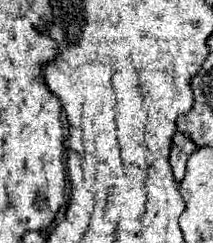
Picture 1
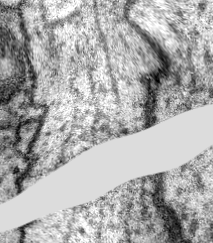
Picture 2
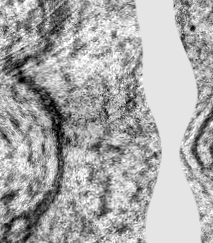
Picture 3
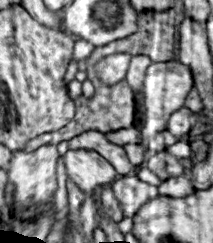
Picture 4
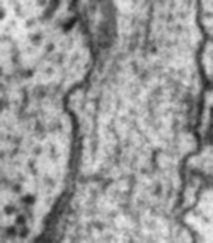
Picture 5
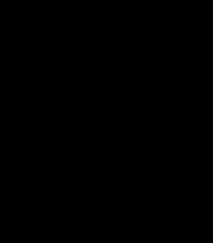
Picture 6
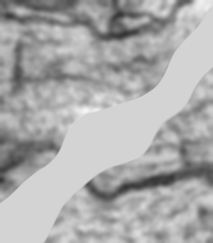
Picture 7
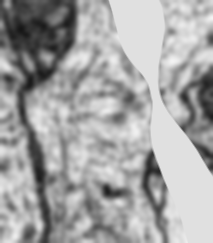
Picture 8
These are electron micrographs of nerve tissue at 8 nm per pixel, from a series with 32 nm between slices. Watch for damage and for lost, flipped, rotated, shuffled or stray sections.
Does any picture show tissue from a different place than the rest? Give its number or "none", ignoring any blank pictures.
4

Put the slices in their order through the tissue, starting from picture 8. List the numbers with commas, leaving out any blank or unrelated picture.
8, 1, 3, 2, 7, 5

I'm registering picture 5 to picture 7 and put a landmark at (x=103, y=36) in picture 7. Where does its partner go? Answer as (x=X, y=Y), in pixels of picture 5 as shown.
(x=183, y=158)

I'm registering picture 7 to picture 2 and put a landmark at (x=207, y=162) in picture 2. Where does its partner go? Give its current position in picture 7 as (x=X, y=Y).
(x=165, y=223)

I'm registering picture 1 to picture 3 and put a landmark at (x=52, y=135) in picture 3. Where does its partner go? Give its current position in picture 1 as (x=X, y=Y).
(x=59, y=144)

